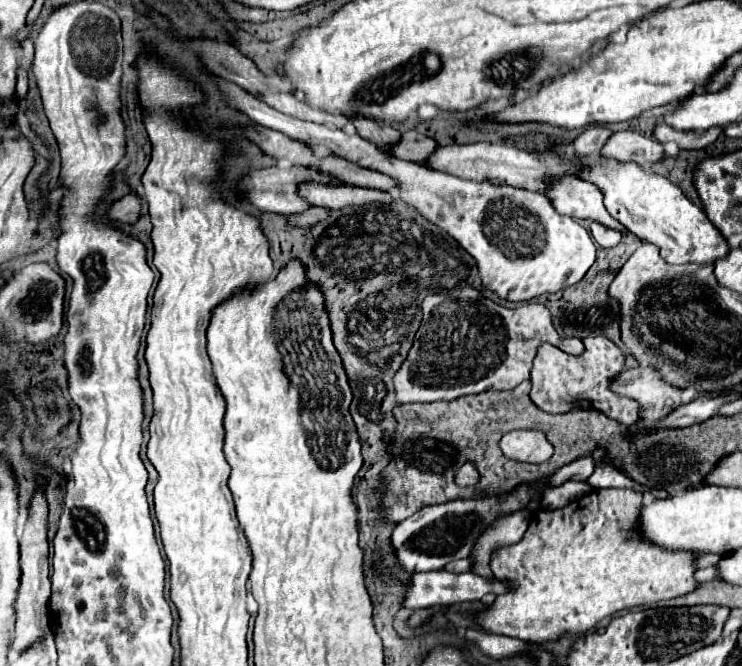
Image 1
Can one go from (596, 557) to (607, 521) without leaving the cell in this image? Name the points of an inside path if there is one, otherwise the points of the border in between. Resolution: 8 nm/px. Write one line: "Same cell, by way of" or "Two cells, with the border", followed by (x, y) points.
Same cell, by way of (601, 553)

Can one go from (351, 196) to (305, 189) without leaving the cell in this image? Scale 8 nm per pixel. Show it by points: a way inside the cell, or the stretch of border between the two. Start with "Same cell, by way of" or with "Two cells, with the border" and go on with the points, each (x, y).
Same cell, by way of (328, 193)

